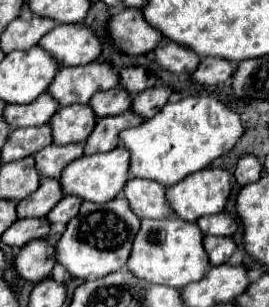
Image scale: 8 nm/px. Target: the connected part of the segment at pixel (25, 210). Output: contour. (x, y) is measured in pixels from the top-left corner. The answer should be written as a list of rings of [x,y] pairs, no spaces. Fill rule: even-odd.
[[[42,177],[40,189],[18,203],[18,217],[46,217],[50,209],[64,197],[58,179]]]

